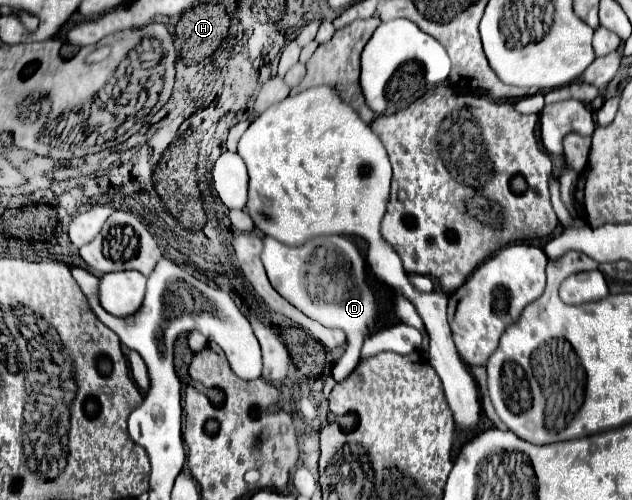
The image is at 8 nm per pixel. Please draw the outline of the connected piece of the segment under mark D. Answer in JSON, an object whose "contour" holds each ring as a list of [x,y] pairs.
{"contour":[[[318,236],[302,246],[286,246],[274,238],[266,238],[262,262],[268,280],[278,294],[320,324],[328,328],[342,328],[346,332],[348,346],[336,362],[332,376],[336,382],[348,378],[360,362],[362,342],[370,332],[374,332],[378,318],[376,296],[366,280],[366,262],[362,260],[356,244],[346,236]]]}

